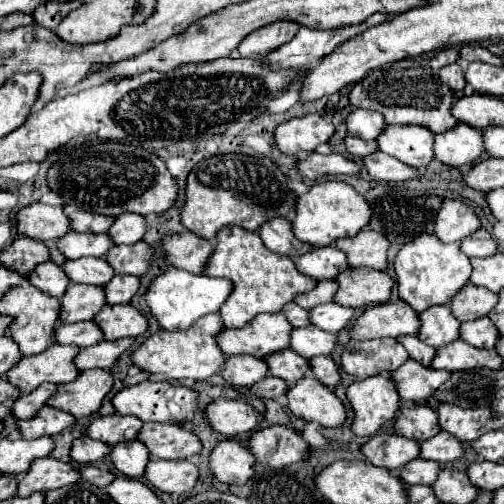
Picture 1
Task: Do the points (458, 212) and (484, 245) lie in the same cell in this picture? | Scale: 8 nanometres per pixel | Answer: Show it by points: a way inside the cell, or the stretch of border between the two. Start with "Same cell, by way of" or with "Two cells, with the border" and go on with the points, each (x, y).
Two cells, with the border (458, 242), (461, 241), (463, 238), (466, 238), (468, 235), (474, 234), (477, 230), (479, 230), (480, 227), (483, 226)

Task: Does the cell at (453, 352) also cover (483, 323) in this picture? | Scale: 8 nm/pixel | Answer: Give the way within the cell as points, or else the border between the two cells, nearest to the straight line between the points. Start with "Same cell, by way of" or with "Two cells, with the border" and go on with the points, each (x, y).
Two cells, with the border (459, 339), (464, 340), (465, 342), (467, 342), (467, 344), (470, 344), (471, 346), (475, 346), (475, 348), (494, 349)

